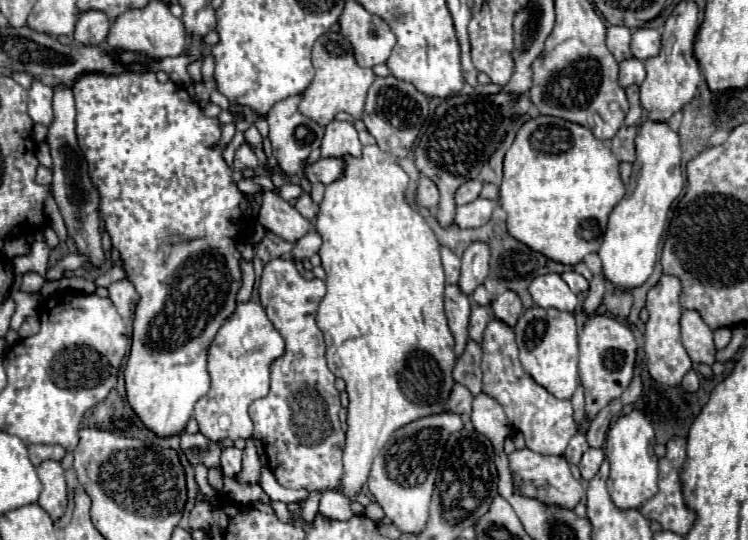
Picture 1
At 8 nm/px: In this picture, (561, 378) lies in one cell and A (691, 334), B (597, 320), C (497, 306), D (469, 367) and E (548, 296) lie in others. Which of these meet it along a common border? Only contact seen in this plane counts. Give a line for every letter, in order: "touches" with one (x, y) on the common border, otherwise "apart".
A: apart
B: touches (577, 356)
C: touches (518, 318)
D: apart
E: touches (554, 307)

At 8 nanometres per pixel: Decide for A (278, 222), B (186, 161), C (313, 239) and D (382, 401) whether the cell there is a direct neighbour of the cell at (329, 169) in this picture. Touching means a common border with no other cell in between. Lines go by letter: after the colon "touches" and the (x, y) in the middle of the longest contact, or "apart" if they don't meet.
A: apart
B: apart
C: apart
D: touches (341, 175)

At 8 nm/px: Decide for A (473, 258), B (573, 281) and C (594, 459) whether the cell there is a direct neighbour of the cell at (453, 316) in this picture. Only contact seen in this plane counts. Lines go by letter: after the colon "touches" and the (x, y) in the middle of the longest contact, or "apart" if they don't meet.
A: touches (462, 290)
B: apart
C: apart

